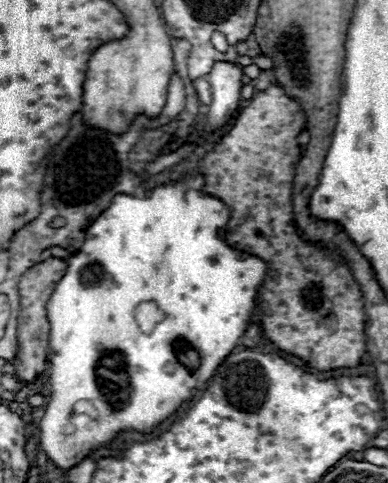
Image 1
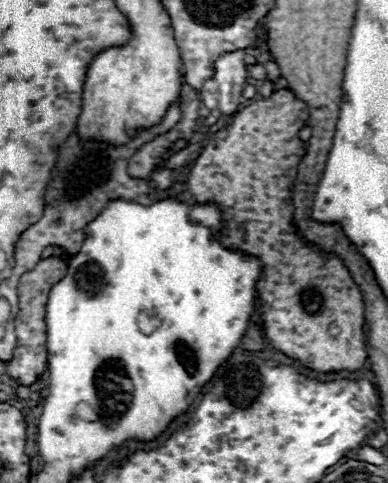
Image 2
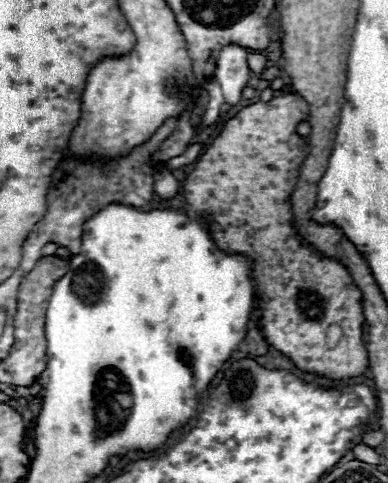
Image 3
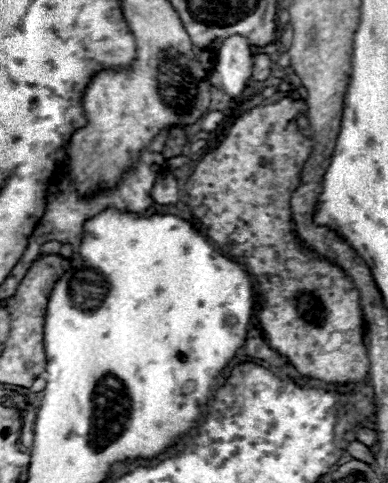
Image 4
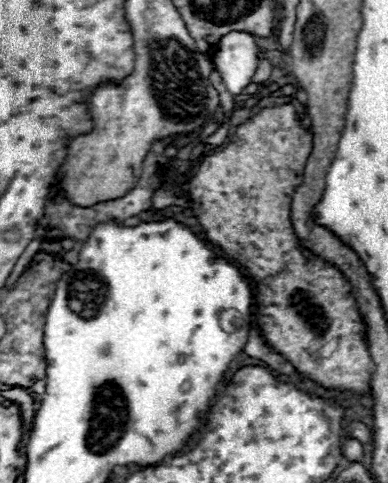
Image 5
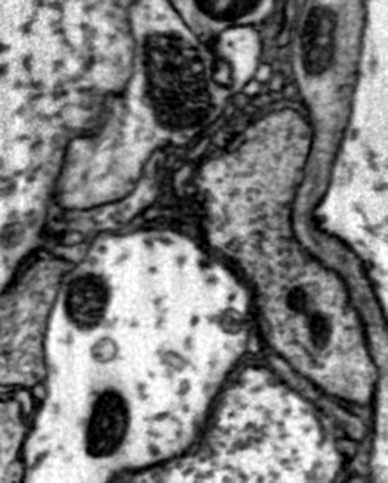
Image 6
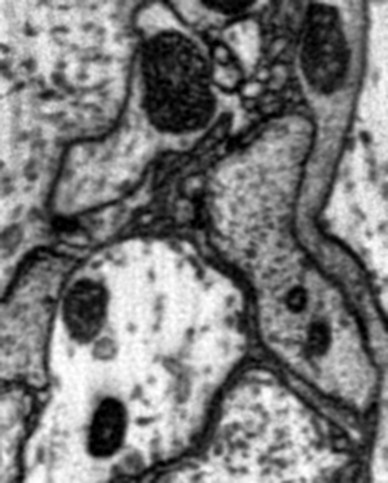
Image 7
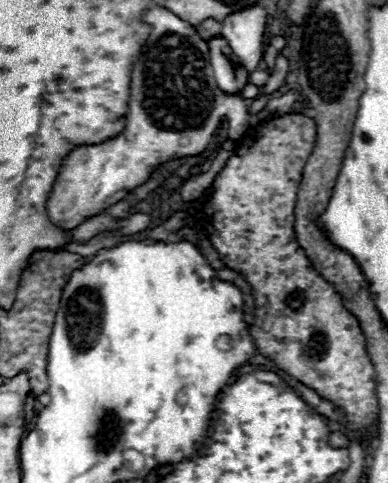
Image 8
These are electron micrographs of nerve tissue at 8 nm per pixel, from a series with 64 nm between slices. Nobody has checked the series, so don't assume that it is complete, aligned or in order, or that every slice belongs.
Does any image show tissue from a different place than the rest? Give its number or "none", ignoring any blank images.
none

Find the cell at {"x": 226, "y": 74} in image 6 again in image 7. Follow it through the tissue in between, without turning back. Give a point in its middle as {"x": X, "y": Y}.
{"x": 225, "y": 73}

